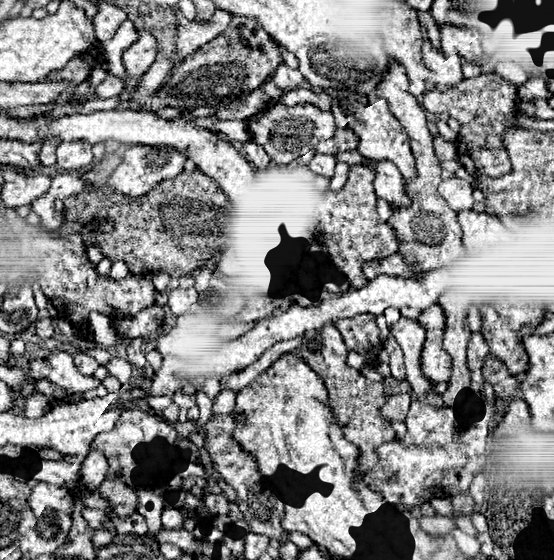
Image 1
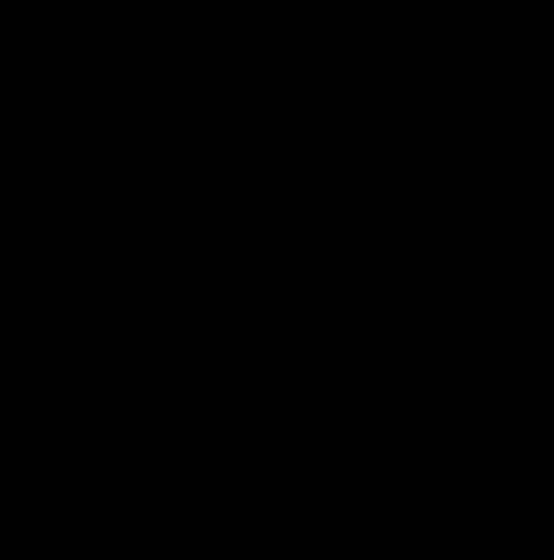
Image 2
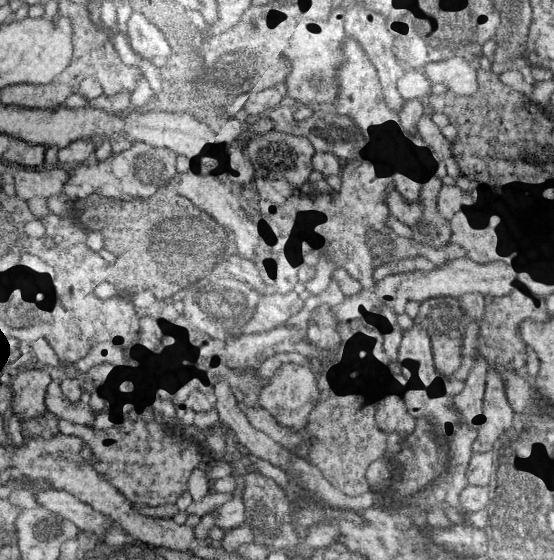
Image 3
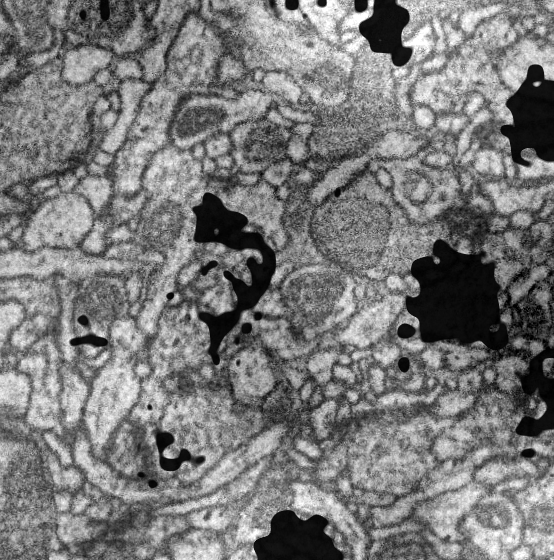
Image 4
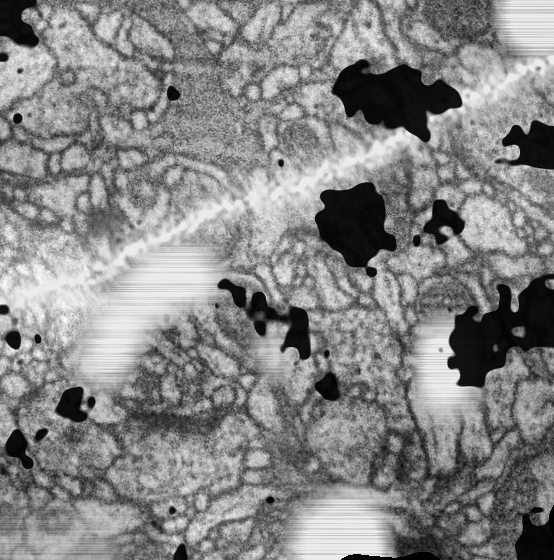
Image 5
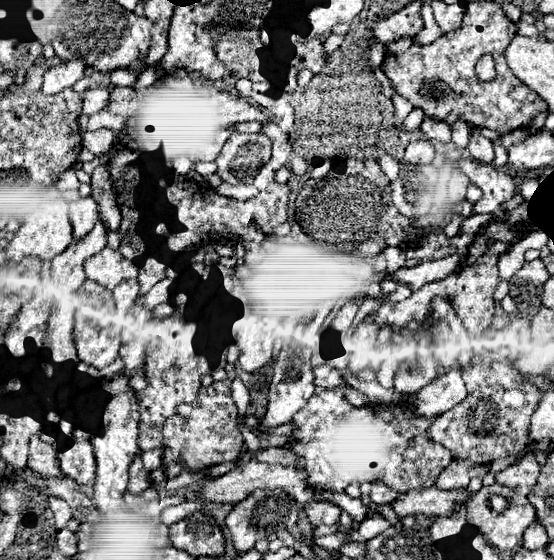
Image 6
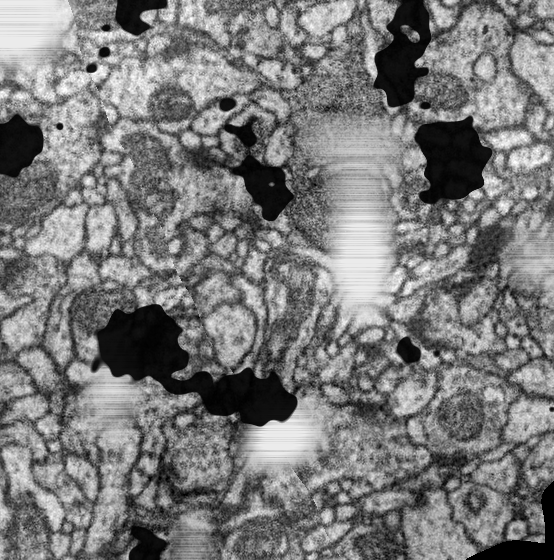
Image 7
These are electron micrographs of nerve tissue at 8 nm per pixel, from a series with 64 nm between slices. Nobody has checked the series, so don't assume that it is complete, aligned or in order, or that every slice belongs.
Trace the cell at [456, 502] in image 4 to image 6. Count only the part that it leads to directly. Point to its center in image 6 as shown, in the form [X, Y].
[431, 501]

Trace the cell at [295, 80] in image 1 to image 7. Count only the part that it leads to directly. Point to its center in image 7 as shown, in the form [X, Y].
[282, 75]

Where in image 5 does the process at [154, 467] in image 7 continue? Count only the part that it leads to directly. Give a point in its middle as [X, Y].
[394, 444]

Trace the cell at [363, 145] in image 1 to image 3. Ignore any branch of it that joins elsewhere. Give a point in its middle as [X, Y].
[359, 95]

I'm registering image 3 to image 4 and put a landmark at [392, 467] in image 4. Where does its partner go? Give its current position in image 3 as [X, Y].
[150, 481]

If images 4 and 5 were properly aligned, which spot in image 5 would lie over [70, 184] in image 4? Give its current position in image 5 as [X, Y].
[474, 188]

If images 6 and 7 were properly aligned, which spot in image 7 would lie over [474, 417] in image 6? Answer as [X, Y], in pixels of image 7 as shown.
[455, 414]

